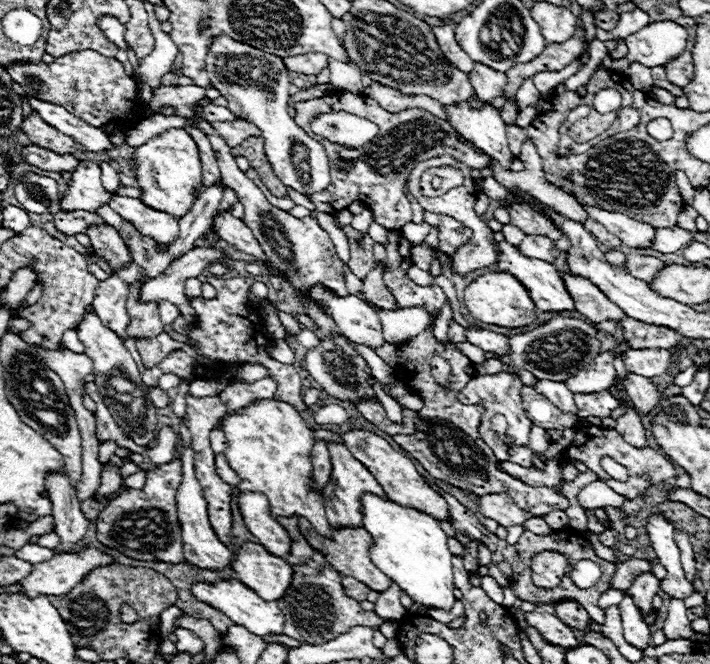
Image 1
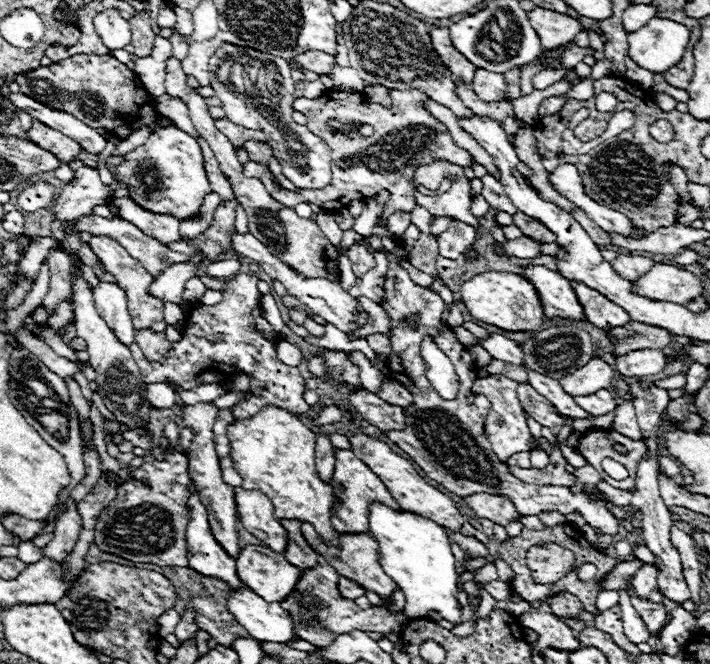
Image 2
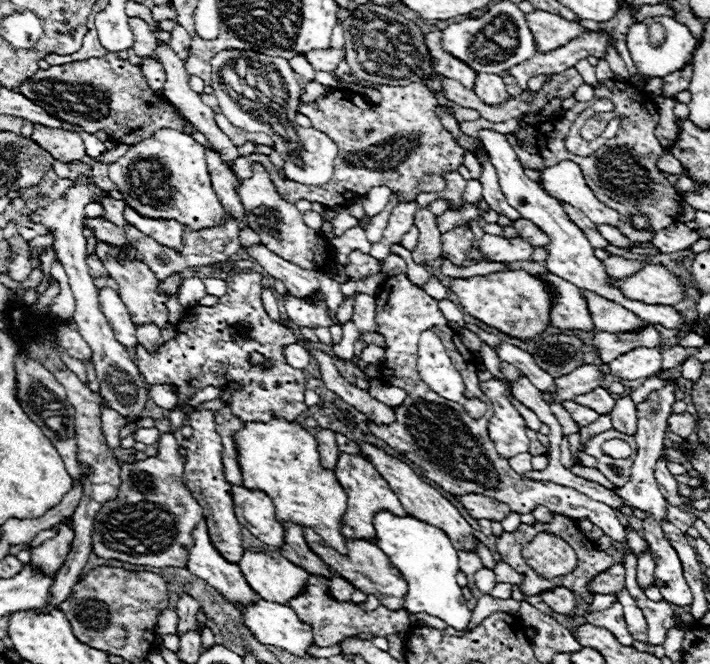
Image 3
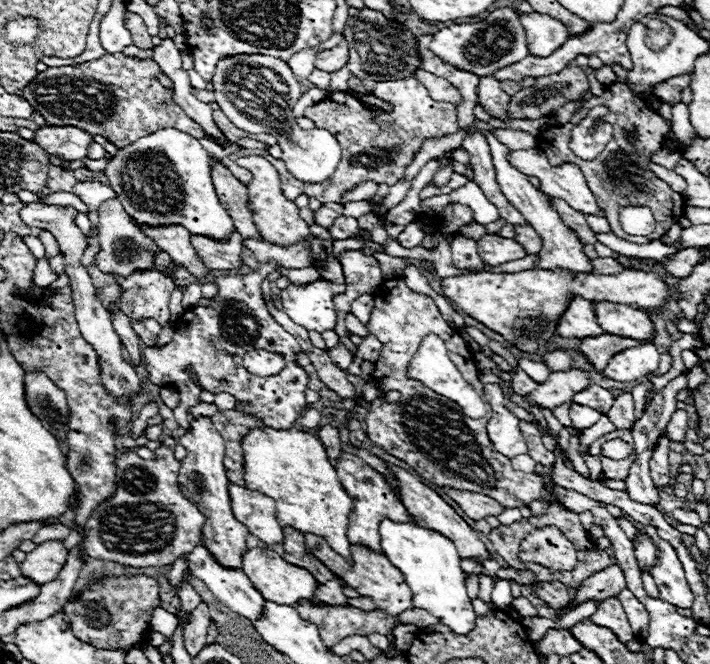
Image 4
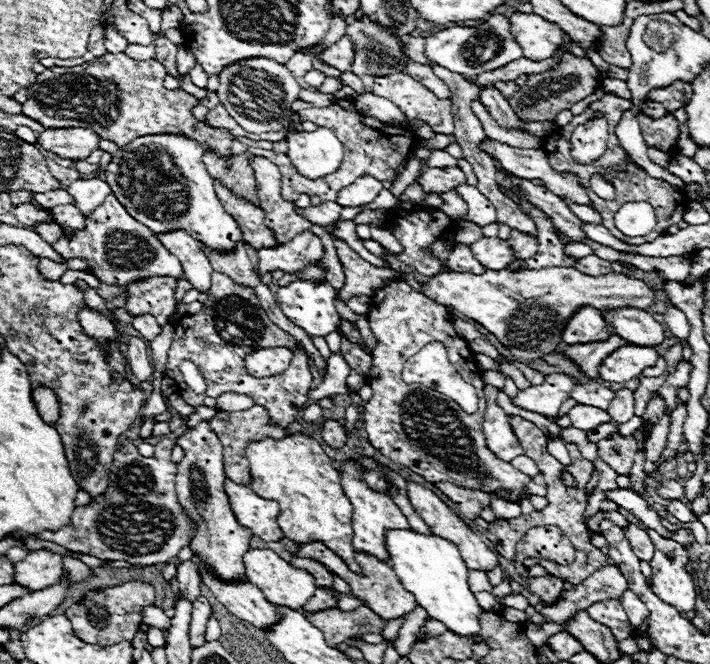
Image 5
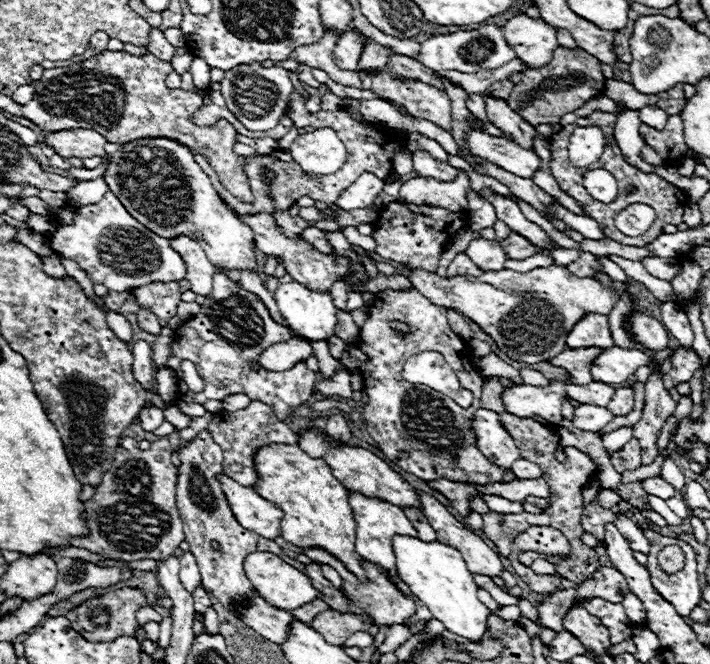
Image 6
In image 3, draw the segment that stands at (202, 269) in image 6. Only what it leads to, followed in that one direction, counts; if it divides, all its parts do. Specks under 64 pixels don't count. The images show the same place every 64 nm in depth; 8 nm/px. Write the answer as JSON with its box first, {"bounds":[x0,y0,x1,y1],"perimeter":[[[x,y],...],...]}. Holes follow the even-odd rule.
{"bounds":[124,206,184,252],"perimeter":[[[126,206],[124,210],[124,218],[128,220],[128,224],[132,224],[134,228],[140,228],[140,232],[144,232],[146,236],[152,236],[152,240],[156,240],[158,244],[164,244],[176,252],[180,252],[184,248],[182,236],[184,236],[184,226],[176,220],[152,220],[152,218],[142,218],[140,214],[136,214],[132,208]]]}

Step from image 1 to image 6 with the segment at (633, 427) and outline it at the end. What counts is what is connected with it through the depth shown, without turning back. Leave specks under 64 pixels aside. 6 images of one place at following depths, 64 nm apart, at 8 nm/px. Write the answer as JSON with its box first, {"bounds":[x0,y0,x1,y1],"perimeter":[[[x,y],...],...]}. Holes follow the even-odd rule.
{"bounds":[608,386,634,416],"perimeter":[[[624,386],[624,388],[616,388],[612,400],[608,402],[608,410],[614,414],[614,416],[620,416],[620,414],[628,414],[632,410],[632,404],[634,404],[634,394],[632,394],[632,388]]]}

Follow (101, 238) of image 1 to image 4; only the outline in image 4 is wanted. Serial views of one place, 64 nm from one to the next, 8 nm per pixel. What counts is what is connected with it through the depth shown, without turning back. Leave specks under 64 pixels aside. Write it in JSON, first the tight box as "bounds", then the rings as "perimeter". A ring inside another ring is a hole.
{"bounds":[116,272,176,326],"perimeter":[[[134,272],[128,278],[116,276],[122,286],[120,308],[132,320],[154,318],[162,326],[170,322],[170,294],[176,288],[174,278],[152,272]]]}

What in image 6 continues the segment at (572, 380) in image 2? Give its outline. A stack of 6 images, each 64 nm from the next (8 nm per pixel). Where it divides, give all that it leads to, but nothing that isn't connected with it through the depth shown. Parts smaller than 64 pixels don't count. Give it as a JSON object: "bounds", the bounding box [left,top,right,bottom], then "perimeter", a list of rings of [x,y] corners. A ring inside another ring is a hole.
{"bounds":[502,380,566,424],"perimeter":[[[552,380],[548,388],[538,388],[530,384],[514,384],[510,388],[502,390],[502,404],[506,412],[520,416],[520,418],[532,418],[540,416],[548,420],[550,424],[560,424],[560,404],[566,396],[566,382]]]}

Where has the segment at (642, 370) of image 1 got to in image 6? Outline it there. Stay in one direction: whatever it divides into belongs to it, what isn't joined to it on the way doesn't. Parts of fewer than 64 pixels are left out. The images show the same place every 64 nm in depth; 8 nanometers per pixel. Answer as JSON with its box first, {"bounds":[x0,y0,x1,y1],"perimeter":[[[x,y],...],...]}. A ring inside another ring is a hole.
{"bounds":[590,348,648,384],"perimeter":[[[608,348],[598,354],[592,362],[590,374],[594,382],[604,384],[620,384],[626,382],[640,366],[648,364],[648,356],[638,350],[624,350],[624,348]]]}

